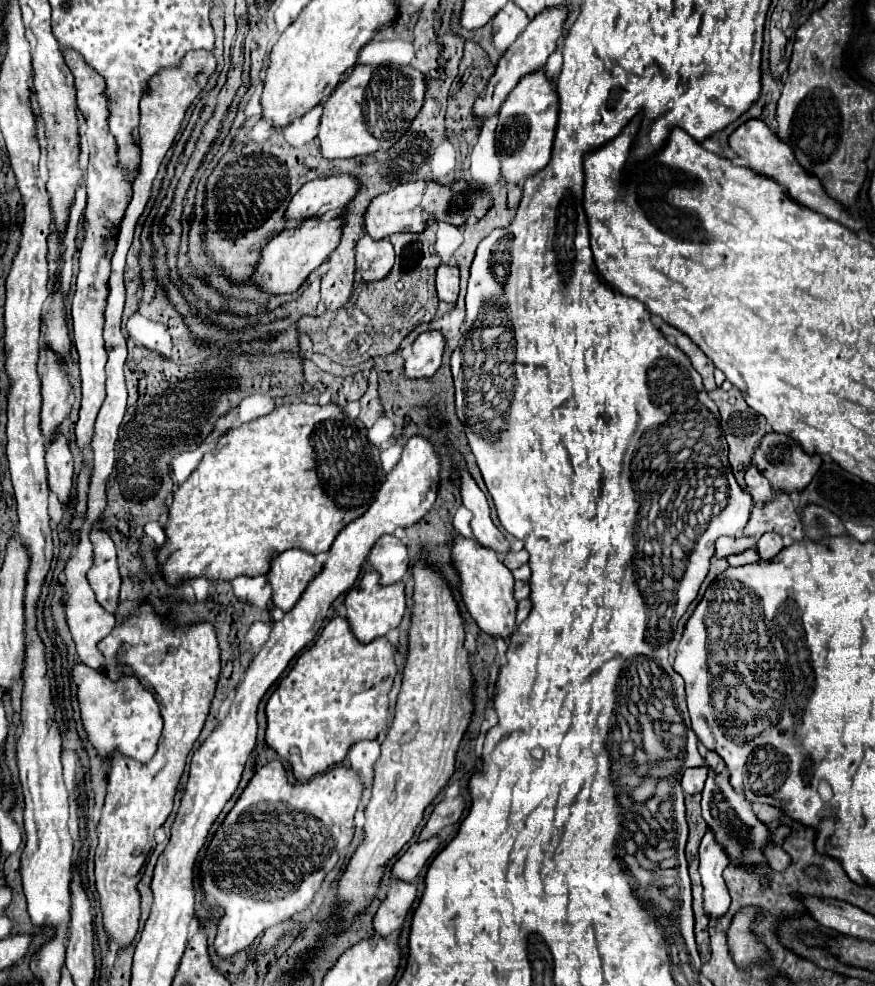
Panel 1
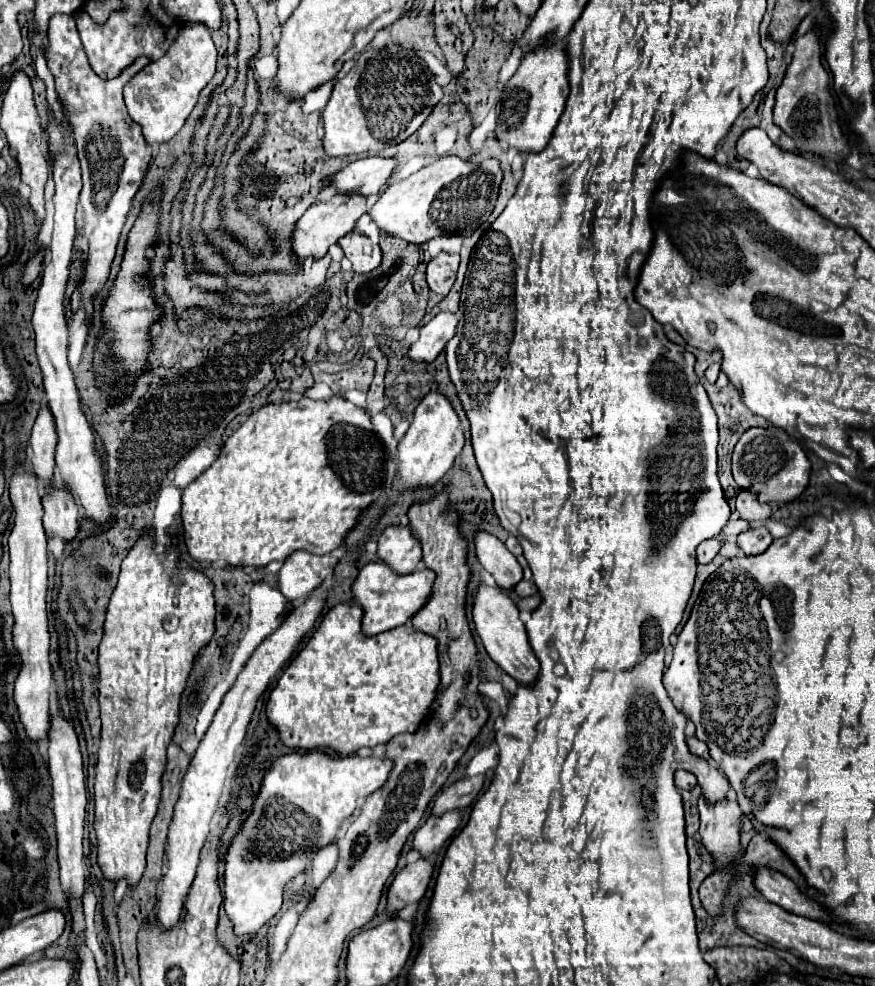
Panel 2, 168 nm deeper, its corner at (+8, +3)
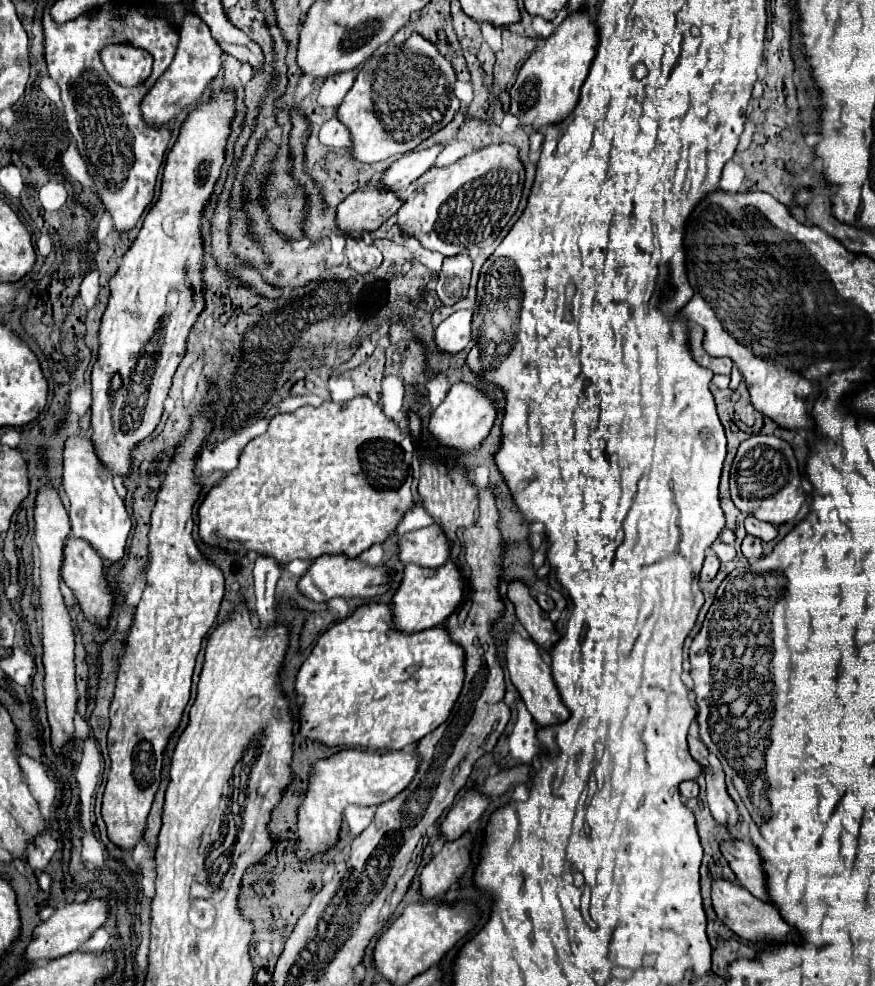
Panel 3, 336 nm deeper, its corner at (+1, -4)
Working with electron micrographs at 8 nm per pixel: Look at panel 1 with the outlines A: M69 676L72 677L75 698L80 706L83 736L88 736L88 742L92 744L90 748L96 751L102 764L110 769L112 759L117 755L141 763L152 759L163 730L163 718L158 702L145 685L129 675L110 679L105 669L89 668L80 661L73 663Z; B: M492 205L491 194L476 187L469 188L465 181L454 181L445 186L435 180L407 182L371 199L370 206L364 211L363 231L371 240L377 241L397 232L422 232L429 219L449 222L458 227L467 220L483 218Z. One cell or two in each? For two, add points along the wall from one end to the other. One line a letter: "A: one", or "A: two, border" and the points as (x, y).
A: one
B: one

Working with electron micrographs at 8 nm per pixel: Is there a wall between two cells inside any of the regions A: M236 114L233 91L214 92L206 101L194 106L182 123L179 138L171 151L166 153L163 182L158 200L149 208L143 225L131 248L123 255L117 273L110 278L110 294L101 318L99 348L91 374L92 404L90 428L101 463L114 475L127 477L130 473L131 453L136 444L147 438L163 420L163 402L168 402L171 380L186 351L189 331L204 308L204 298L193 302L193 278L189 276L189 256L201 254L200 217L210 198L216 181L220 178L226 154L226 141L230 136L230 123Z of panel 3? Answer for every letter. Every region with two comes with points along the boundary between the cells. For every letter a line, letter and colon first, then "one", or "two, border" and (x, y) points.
A: one

